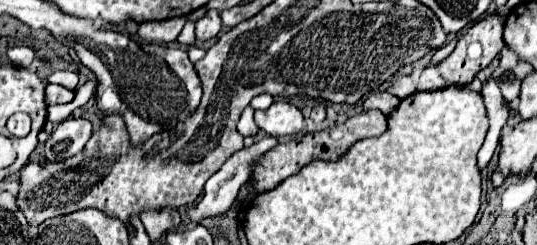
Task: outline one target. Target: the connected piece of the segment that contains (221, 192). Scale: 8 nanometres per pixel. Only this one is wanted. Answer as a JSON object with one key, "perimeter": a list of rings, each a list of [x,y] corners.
{"perimeter":[[[267,136],[255,142],[251,148],[243,148],[235,152],[205,184],[203,196],[189,208],[189,218],[199,222],[209,216],[217,216],[227,212],[239,194],[239,188],[251,176],[251,162],[259,160],[267,150],[277,146],[277,140]]]}

